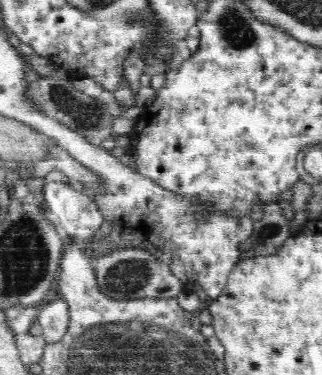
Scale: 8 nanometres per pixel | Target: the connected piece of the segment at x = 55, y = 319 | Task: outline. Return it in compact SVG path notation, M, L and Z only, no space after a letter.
M64 299L44 303L38 311L38 323L42 328L41 337L47 343L58 343L68 331L70 313Z

